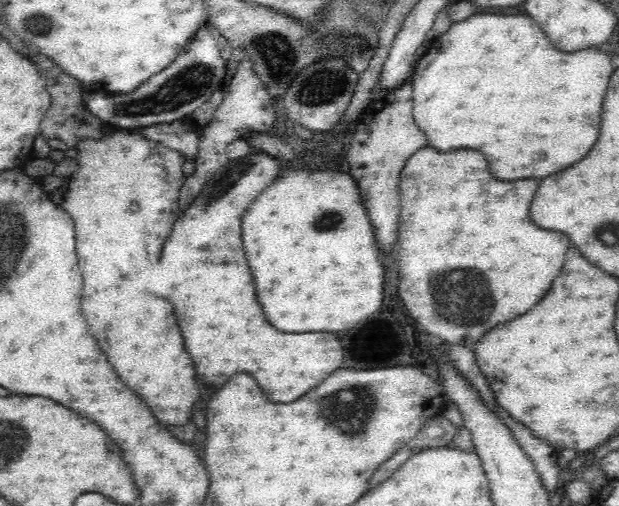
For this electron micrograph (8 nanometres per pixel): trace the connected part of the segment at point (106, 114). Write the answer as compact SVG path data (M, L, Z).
M201 26L168 67L150 76L136 90L127 93L84 92L82 103L102 122L114 124L122 130L172 124L176 120L189 117L202 104L206 104L212 94L221 88L225 72L226 62L220 57L216 38L210 30Z

